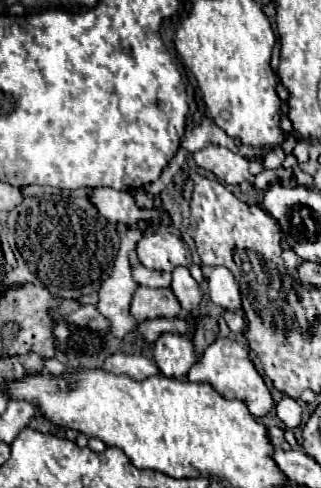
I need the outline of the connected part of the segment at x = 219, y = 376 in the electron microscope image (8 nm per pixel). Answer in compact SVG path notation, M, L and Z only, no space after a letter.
M217 338L201 356L201 360L189 370L189 380L191 382L209 382L209 386L213 386L223 398L235 398L247 404L249 412L255 418L265 416L271 408L273 408L273 398L269 388L265 386L263 378L257 374L253 362L249 360L247 350L237 344L231 338Z

